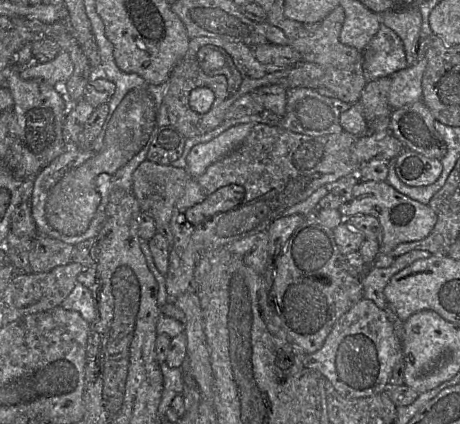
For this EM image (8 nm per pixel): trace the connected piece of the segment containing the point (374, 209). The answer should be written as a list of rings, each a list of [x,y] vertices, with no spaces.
[[[359,181],[354,186],[349,200],[342,203],[337,210],[343,221],[356,215],[370,215],[377,218],[381,226],[380,254],[371,266],[379,268],[388,267],[392,263],[395,257],[392,257],[391,252],[398,244],[424,239],[437,222],[437,215],[428,204],[409,198],[386,181]]]

